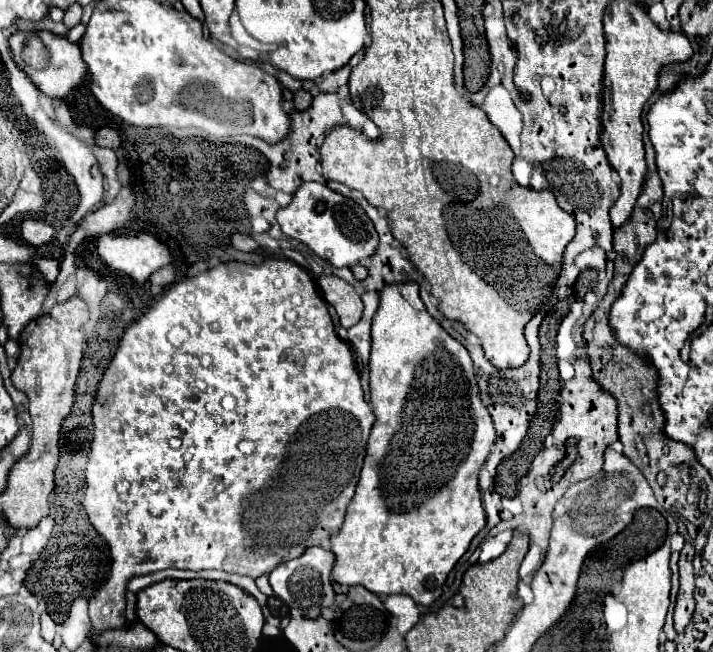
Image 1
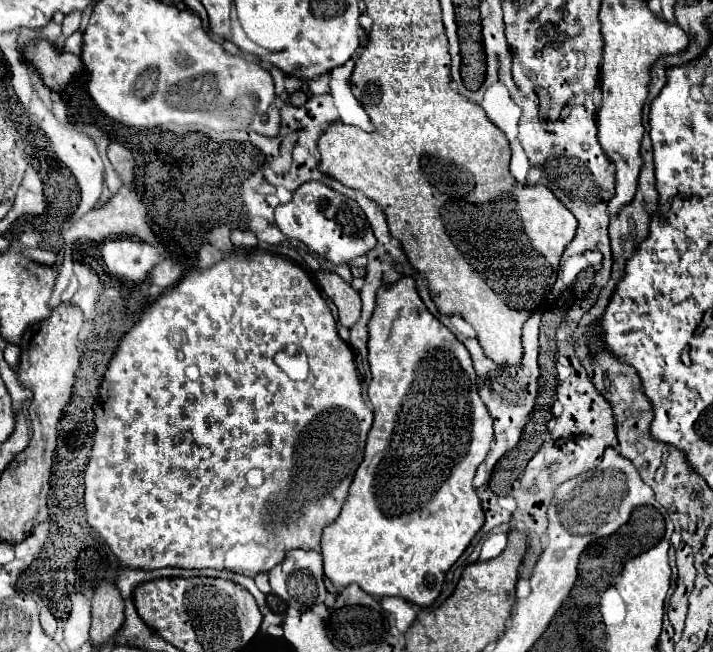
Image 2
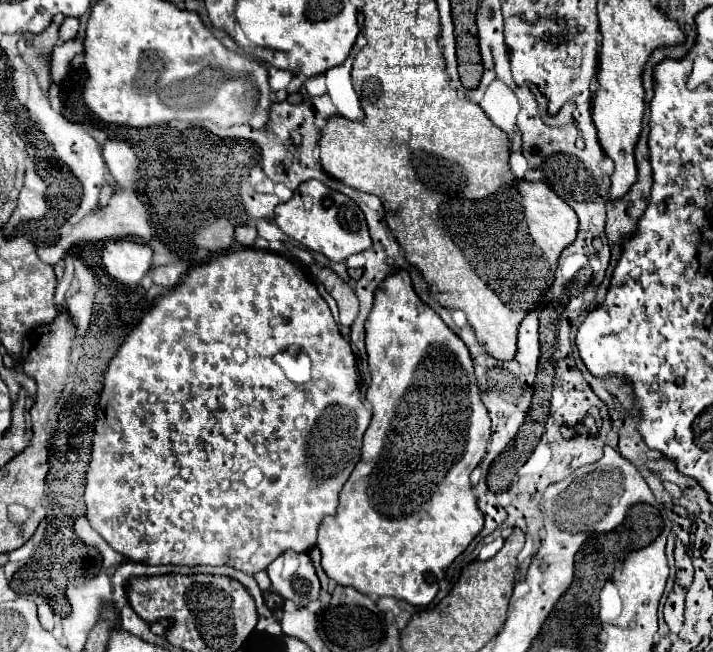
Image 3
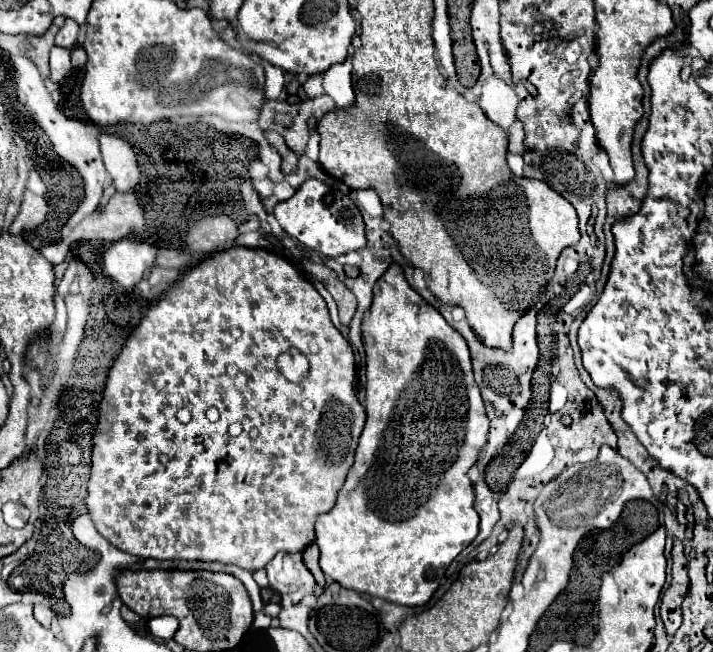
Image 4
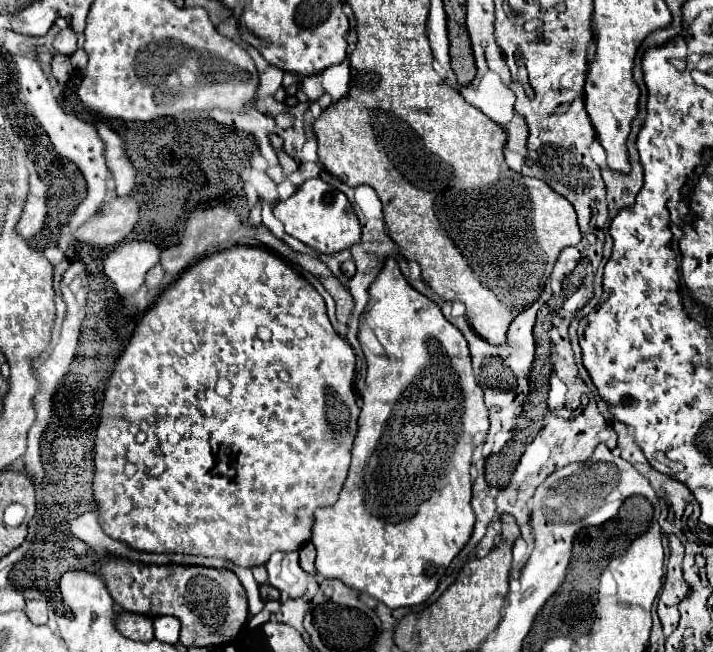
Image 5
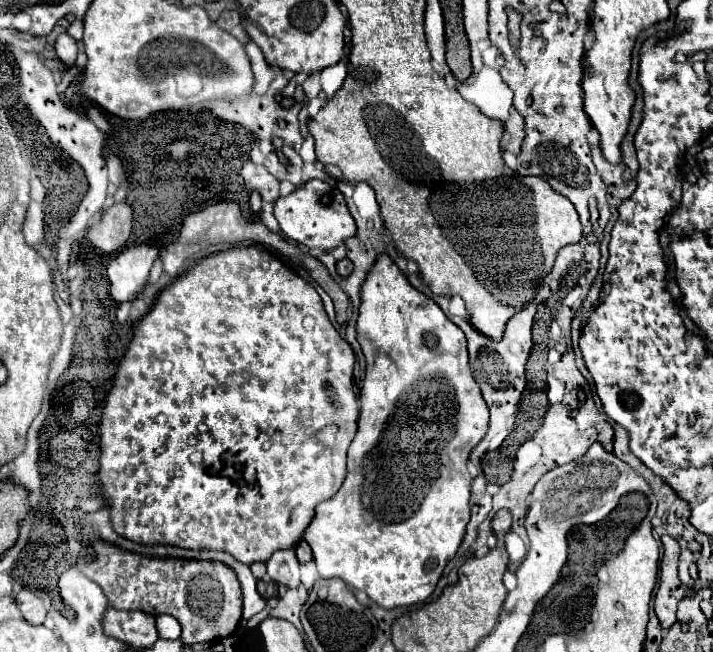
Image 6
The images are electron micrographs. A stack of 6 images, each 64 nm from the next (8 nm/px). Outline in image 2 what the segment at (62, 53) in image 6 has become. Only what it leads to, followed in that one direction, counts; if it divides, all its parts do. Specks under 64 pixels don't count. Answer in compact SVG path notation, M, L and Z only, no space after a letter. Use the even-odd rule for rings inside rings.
M70 12L70 14L66 14L66 18L64 18L64 22L62 22L62 32L64 32L64 36L70 36L72 32L76 32L78 26L80 26L80 12Z

